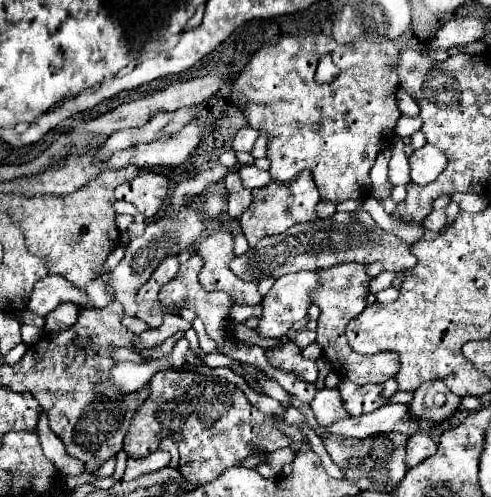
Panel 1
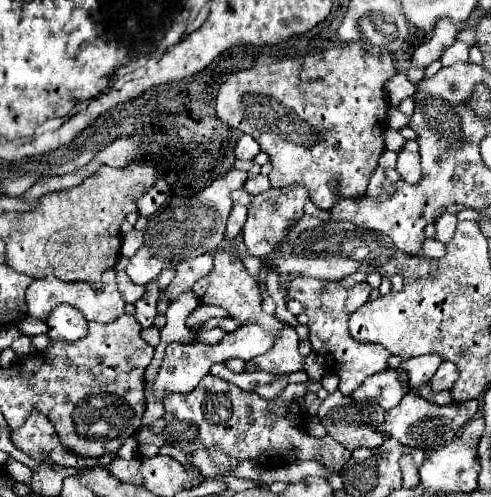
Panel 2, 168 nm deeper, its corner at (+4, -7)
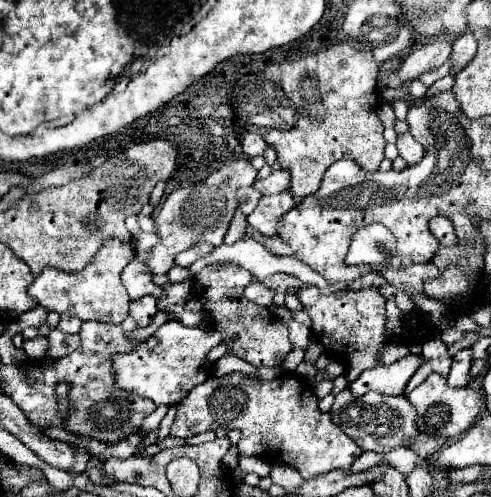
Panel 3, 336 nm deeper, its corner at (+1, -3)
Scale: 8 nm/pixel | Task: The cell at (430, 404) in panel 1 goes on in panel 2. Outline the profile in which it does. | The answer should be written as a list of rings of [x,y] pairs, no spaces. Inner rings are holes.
[[[442,362],[440,368],[436,370],[434,378],[430,380],[430,386],[432,386],[432,394],[438,394],[442,390],[450,390],[450,384],[454,382],[456,378],[456,368],[448,362]]]

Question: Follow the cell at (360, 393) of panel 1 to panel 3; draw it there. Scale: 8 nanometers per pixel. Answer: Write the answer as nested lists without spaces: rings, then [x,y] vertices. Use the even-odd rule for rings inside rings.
[[[407,354],[405,358],[389,364],[389,366],[373,366],[367,372],[363,372],[353,384],[349,384],[349,390],[355,398],[367,394],[369,390],[375,390],[385,396],[397,396],[403,394],[405,384],[411,380],[411,376],[417,372],[417,368],[425,362],[419,354]]]

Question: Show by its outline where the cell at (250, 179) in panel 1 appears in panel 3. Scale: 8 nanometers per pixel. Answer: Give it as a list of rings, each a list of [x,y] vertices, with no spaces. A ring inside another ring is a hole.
[[[277,170],[273,172],[269,178],[265,180],[255,180],[255,188],[261,192],[261,194],[279,194],[279,192],[285,192],[289,190],[289,182],[291,182],[291,176],[287,170]]]

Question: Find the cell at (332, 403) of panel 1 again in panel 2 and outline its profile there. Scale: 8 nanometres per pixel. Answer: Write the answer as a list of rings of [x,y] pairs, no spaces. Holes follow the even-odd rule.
[[[334,392],[330,394],[326,400],[322,400],[320,408],[318,408],[318,418],[322,422],[322,426],[328,430],[328,434],[340,442],[346,450],[356,450],[360,446],[370,446],[370,448],[376,448],[382,438],[382,432],[374,432],[374,424],[378,424],[378,420],[382,420],[386,412],[382,408],[378,408],[378,404],[370,404],[370,402],[352,402],[350,396],[344,396],[340,392]]]

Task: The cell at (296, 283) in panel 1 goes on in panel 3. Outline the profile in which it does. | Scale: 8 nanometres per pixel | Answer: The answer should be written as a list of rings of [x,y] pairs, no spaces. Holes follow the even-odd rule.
[[[167,320],[157,332],[153,332],[145,342],[141,342],[135,350],[113,356],[113,378],[119,390],[137,394],[141,398],[149,398],[155,404],[179,404],[191,388],[205,382],[211,374],[211,362],[207,354],[213,346],[223,340],[225,332],[203,330],[203,328],[187,328],[181,322]]]

